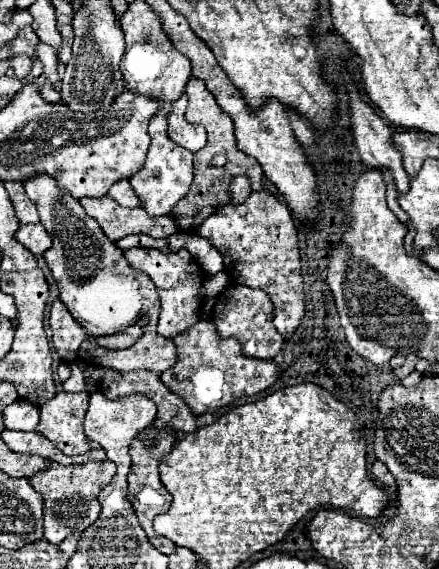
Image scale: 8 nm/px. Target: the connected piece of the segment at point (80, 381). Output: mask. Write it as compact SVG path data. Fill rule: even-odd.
M78 362L72 364L72 376L62 384L62 390L64 392L84 392L86 390L86 386L84 386L84 364L78 364Z

